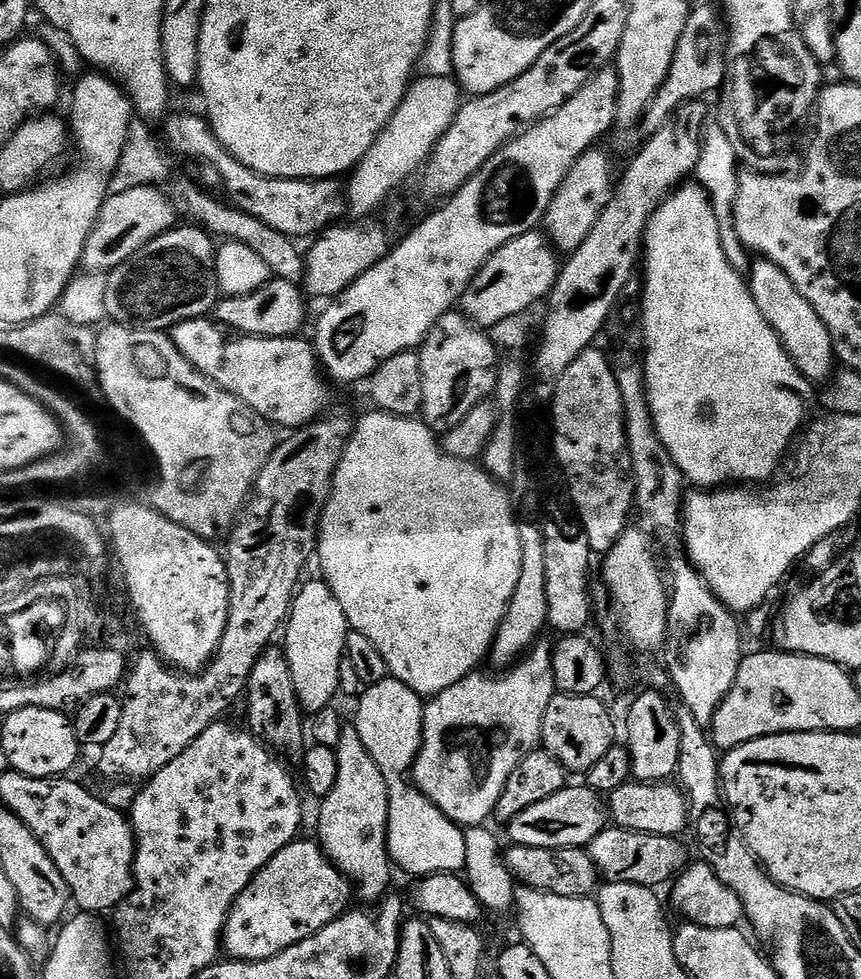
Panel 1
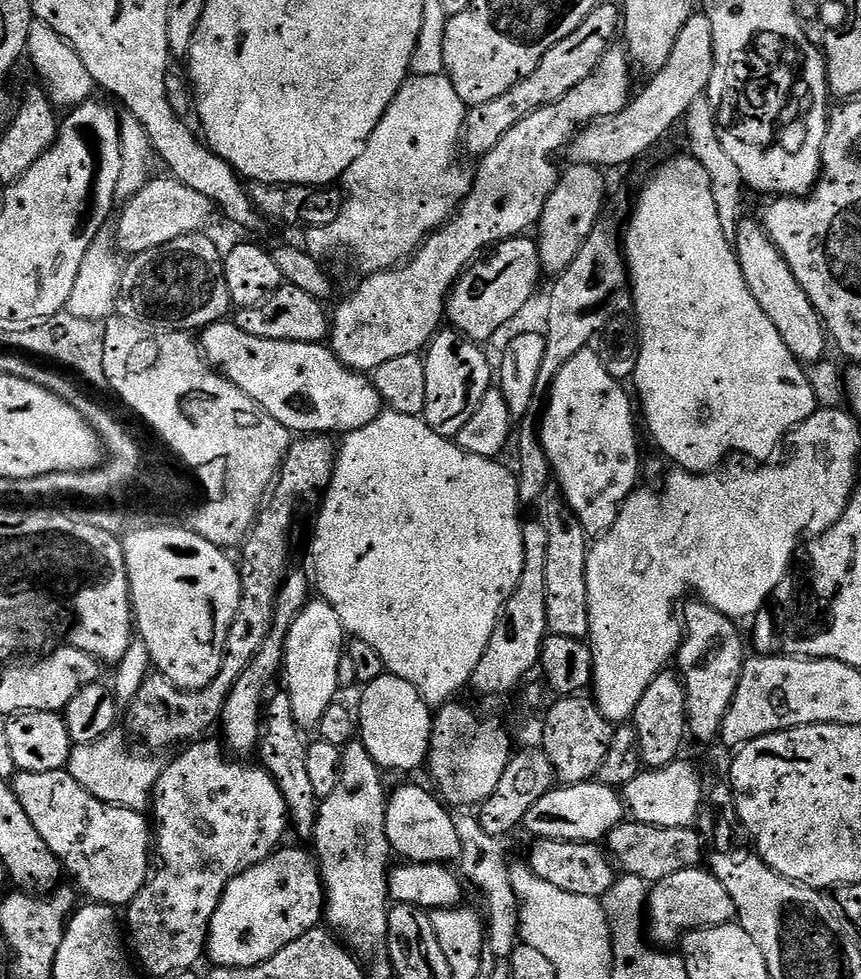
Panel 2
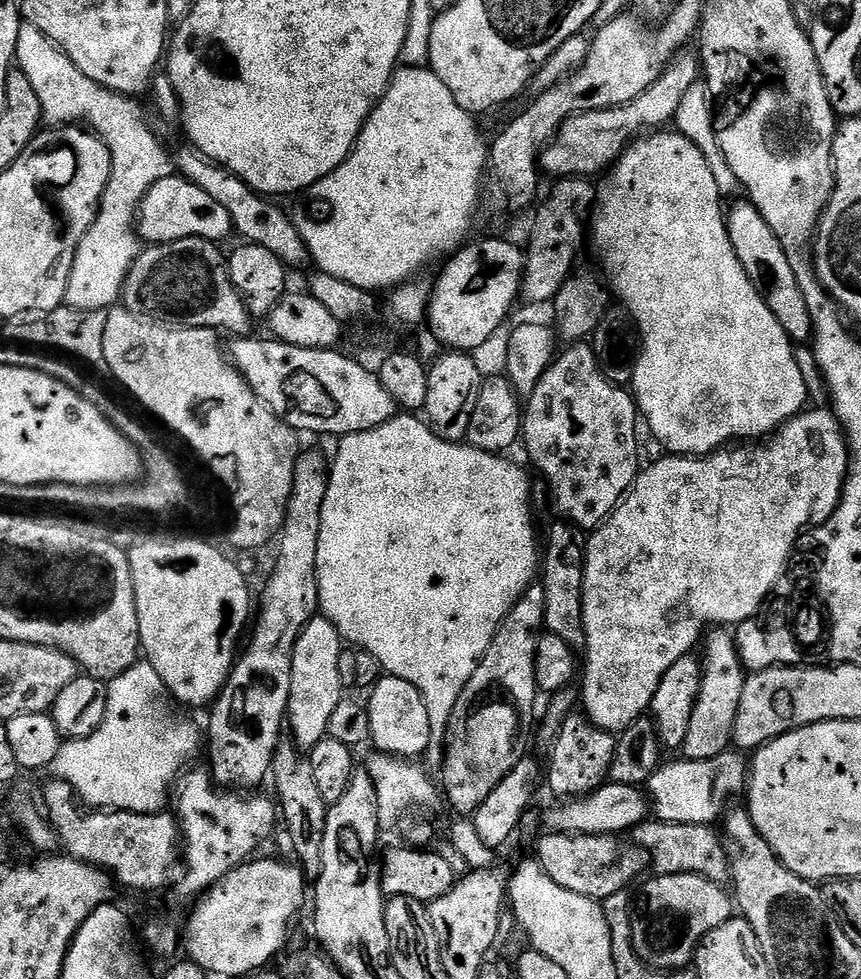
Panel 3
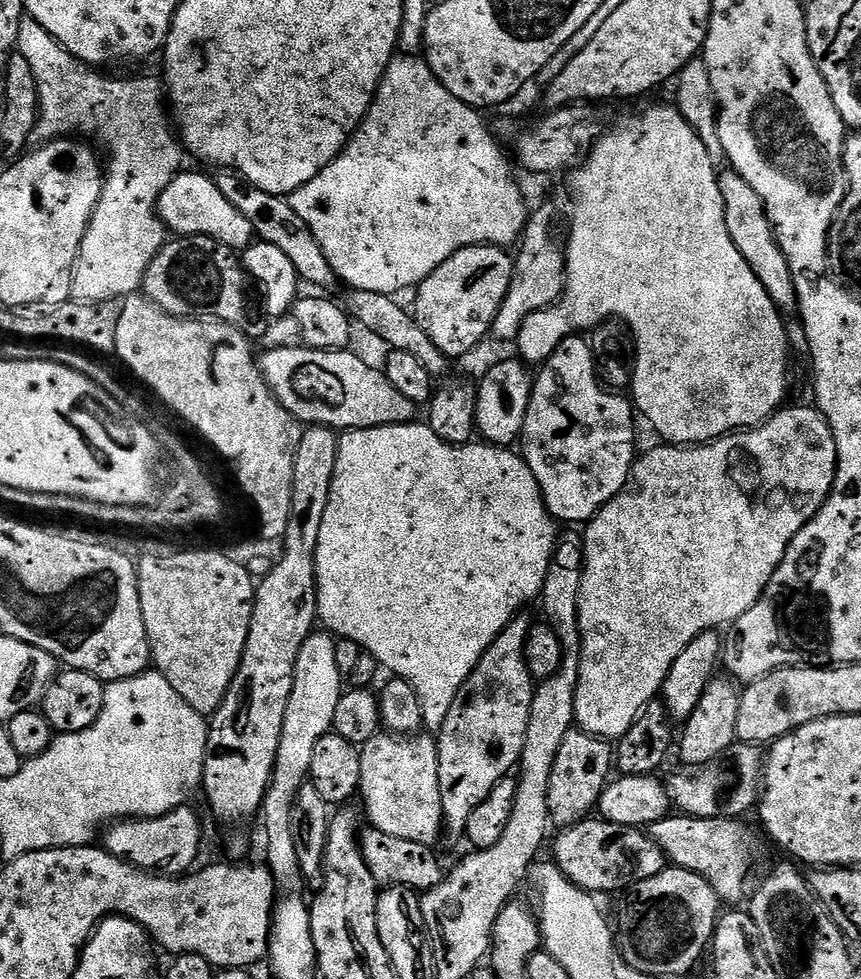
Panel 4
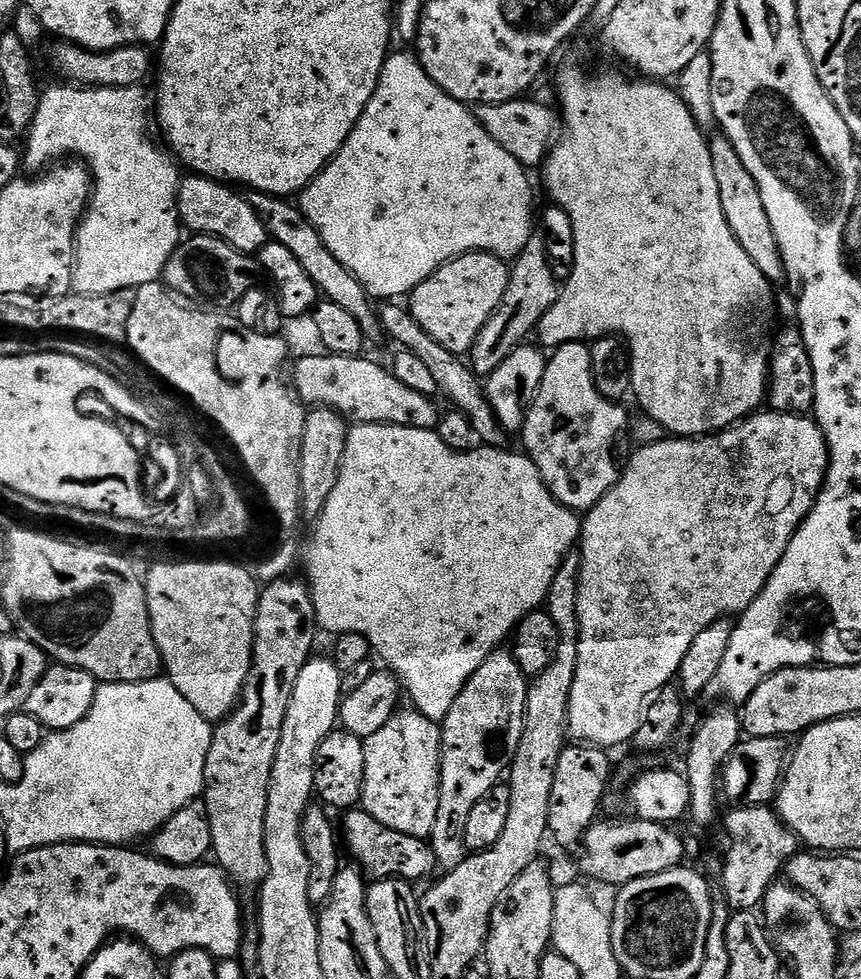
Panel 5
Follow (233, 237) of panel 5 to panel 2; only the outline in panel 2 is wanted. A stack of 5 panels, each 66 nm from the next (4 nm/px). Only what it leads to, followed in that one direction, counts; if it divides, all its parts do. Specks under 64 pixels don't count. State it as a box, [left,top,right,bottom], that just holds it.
[114,178,218,257]

